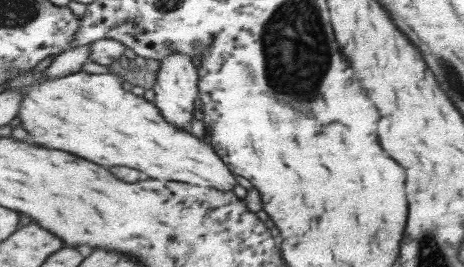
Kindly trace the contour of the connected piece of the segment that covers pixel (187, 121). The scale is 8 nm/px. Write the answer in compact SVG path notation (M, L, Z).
M174 52L161 62L162 67L153 88L156 92L154 103L161 109L165 120L179 128L189 130L195 118L195 104L200 99L200 73L193 64L192 57L182 52Z

